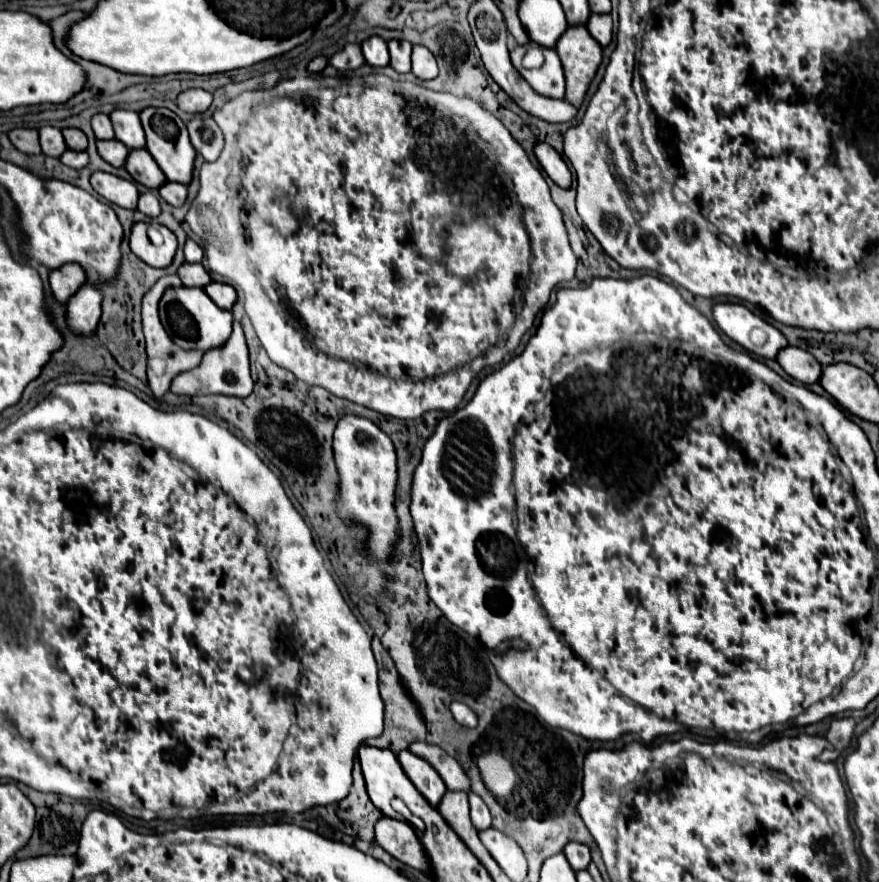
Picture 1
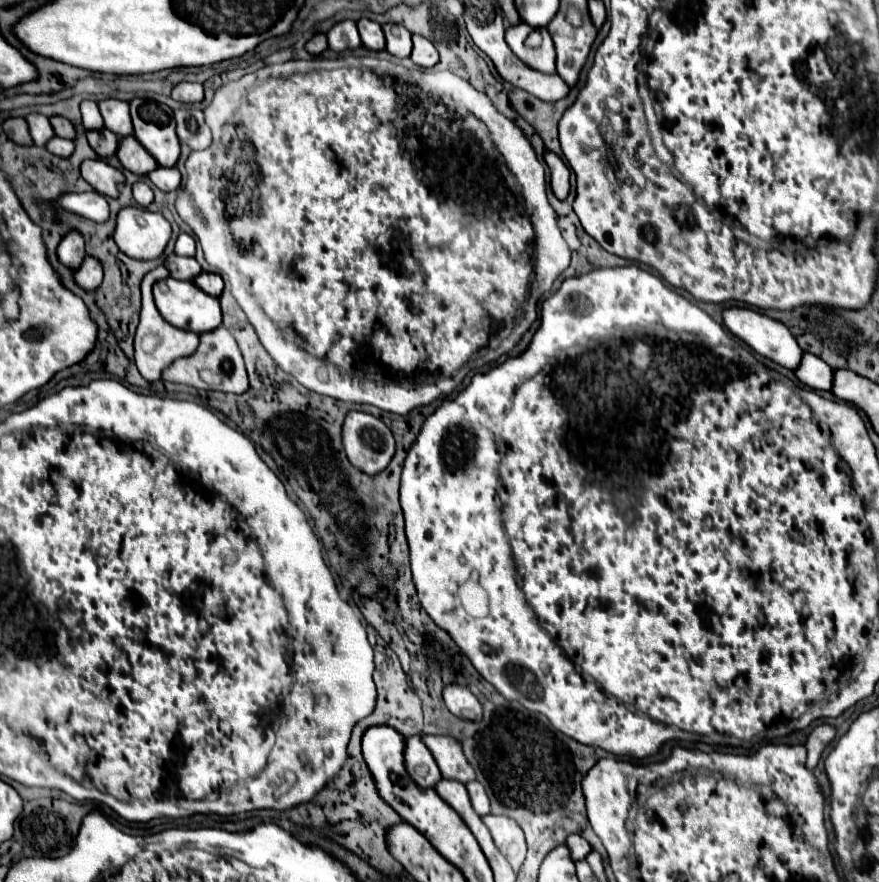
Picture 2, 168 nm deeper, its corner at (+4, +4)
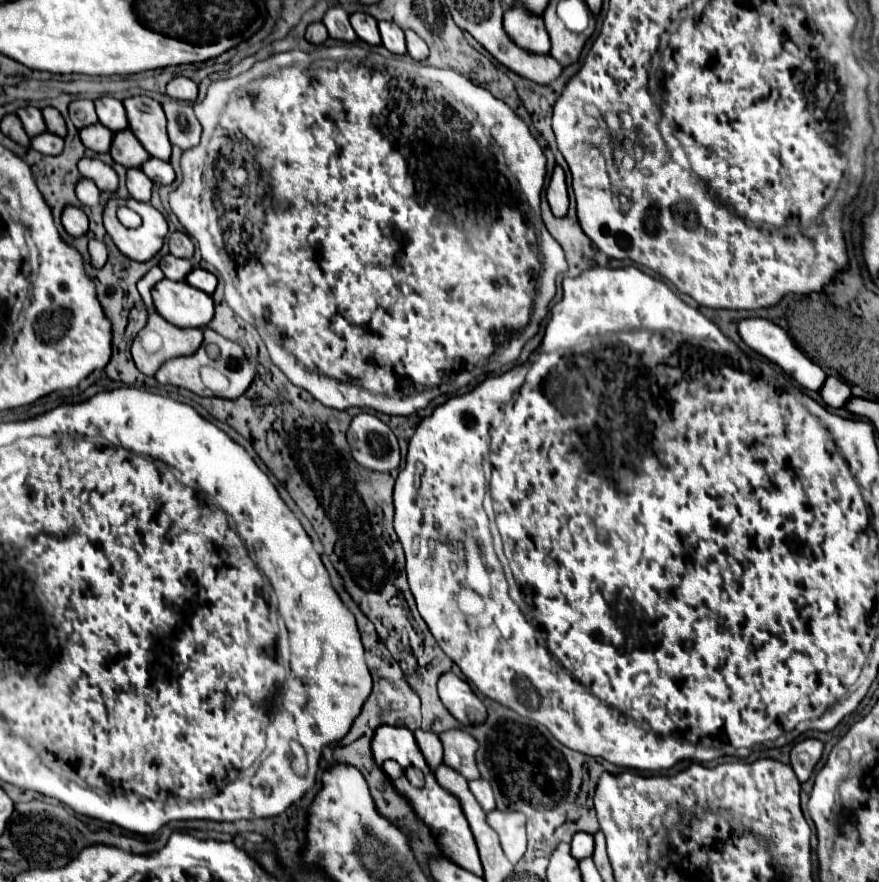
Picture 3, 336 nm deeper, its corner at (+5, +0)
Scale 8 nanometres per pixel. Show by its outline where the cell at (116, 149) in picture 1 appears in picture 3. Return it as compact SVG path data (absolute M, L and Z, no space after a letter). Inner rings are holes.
M97 123L97 125L83 127L83 129L79 131L79 137L81 137L81 141L83 141L83 145L85 145L87 149L91 149L91 151L95 151L95 153L107 153L109 147L111 147L111 137L113 137L113 133L111 133L105 125Z

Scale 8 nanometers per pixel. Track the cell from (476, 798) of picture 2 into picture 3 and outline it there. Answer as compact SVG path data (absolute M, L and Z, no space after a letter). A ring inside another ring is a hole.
M475 779L469 783L475 799L481 803L481 807L489 813L491 809L495 809L495 797L493 797L493 789L491 789L491 783L485 781L485 779Z

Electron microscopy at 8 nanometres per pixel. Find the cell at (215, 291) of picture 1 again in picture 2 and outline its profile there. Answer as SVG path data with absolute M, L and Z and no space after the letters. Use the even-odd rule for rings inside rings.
M200 273L200 277L196 277L194 283L196 283L204 293L208 293L208 295L212 295L212 297L220 297L220 293L222 293L222 289L224 289L224 281L222 281L222 277L216 275L216 273Z

